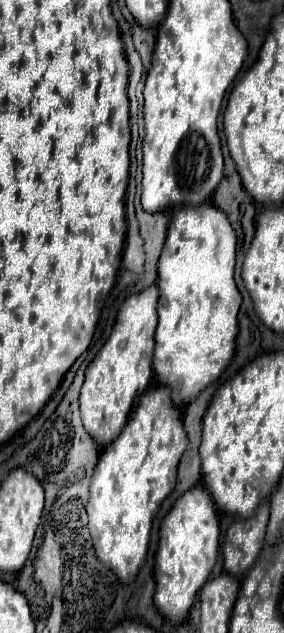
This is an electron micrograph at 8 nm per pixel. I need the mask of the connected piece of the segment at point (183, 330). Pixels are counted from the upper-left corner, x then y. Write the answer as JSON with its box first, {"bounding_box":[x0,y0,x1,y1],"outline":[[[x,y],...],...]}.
{"bounding_box":[154,203,242,409],"outline":[[[212,203],[198,207],[176,207],[168,227],[168,237],[158,261],[158,329],[156,329],[156,351],[154,351],[154,377],[156,385],[168,385],[172,403],[184,409],[194,401],[204,387],[222,375],[236,353],[238,337],[238,309],[242,295],[234,281],[236,267],[236,233],[226,217]]]}

